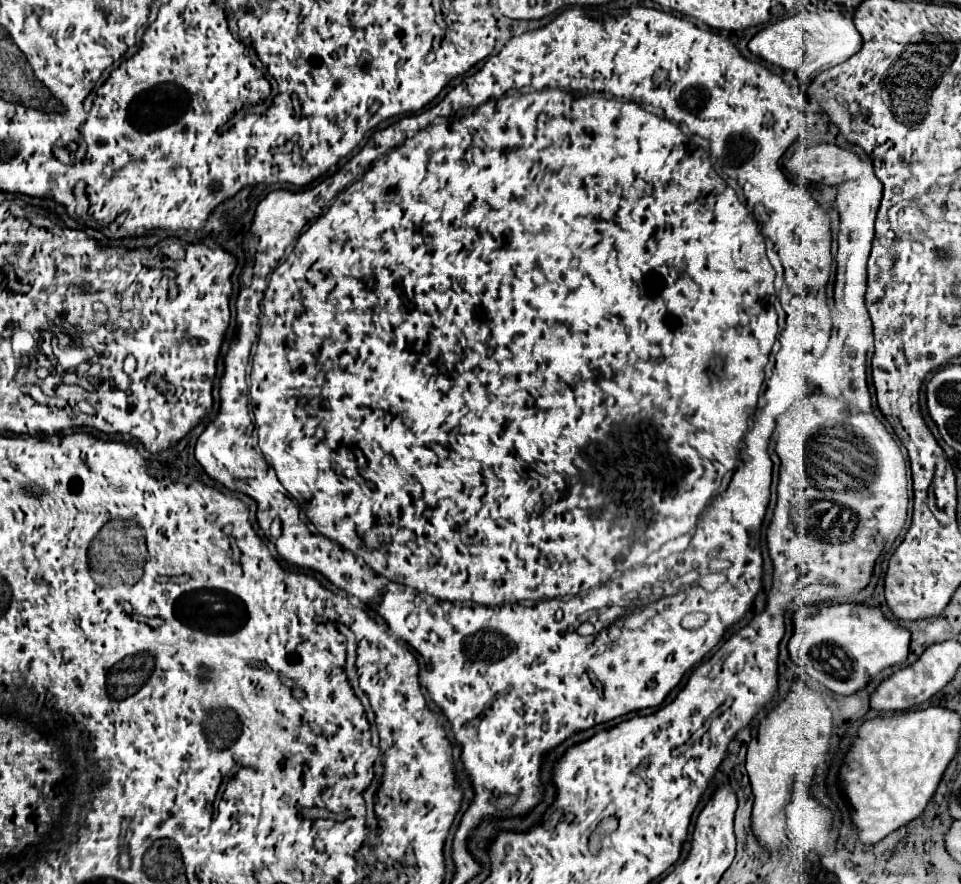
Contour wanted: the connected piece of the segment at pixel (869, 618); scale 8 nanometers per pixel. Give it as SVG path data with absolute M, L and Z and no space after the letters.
M844 602L820 608L816 616L812 618L800 618L800 608L794 614L794 636L788 642L788 650L792 660L802 666L814 680L824 684L828 690L836 694L854 694L868 684L868 676L880 674L884 668L896 666L906 662L908 658L908 646L910 646L910 632L902 628L900 624L884 618L880 608L856 604L856 602Z

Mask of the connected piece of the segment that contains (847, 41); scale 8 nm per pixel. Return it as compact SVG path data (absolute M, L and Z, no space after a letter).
M802 10L796 16L790 16L786 20L780 20L776 24L770 24L764 30L760 30L750 40L748 48L756 56L764 58L766 62L772 62L772 64L786 68L786 70L794 70L800 76L810 78L822 70L828 70L836 64L842 64L850 56L854 56L862 48L862 36L856 30L854 22L840 16L840 14L836 18L824 20L818 14Z

